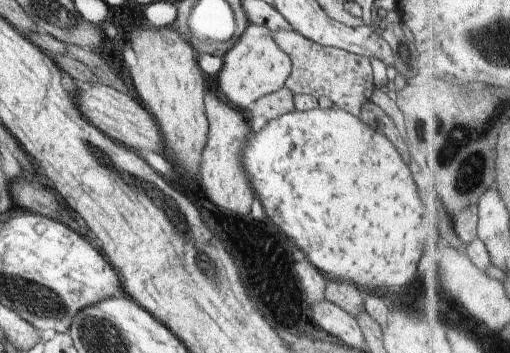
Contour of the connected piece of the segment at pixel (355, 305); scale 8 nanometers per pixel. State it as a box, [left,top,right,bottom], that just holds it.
[325,278,365,317]

